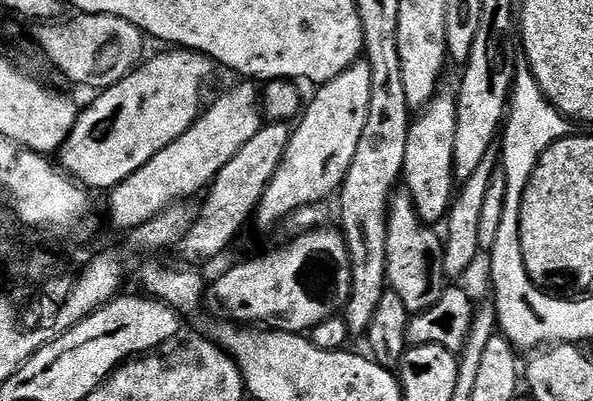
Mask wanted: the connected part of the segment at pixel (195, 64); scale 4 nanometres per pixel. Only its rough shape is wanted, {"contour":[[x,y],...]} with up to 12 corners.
{"contour":[[166,56],[82,107],[59,164],[119,186],[203,113],[215,65]]}

